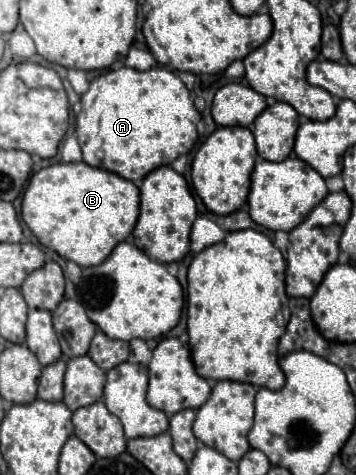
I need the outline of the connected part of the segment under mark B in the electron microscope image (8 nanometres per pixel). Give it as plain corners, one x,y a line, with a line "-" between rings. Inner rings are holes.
84,161
56,163
32,175
28,189
22,197
22,219
46,249
56,251
60,257
70,259
80,267
94,267
104,263
104,259
108,259
112,249
118,243
126,241
126,237
132,233
138,221
138,207
140,207
140,195
138,187
132,181
112,171
90,167

